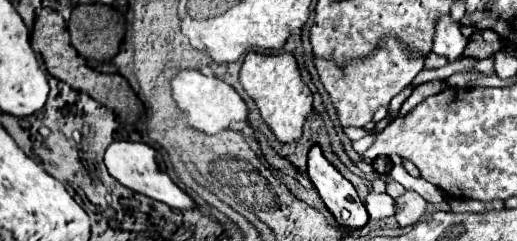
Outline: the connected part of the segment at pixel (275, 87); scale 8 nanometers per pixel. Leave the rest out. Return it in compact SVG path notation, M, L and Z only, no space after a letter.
M248 52L240 70L240 82L246 92L256 100L262 118L274 130L280 142L292 142L302 136L302 126L312 112L314 94L302 80L296 56L290 52L282 54L258 54Z

